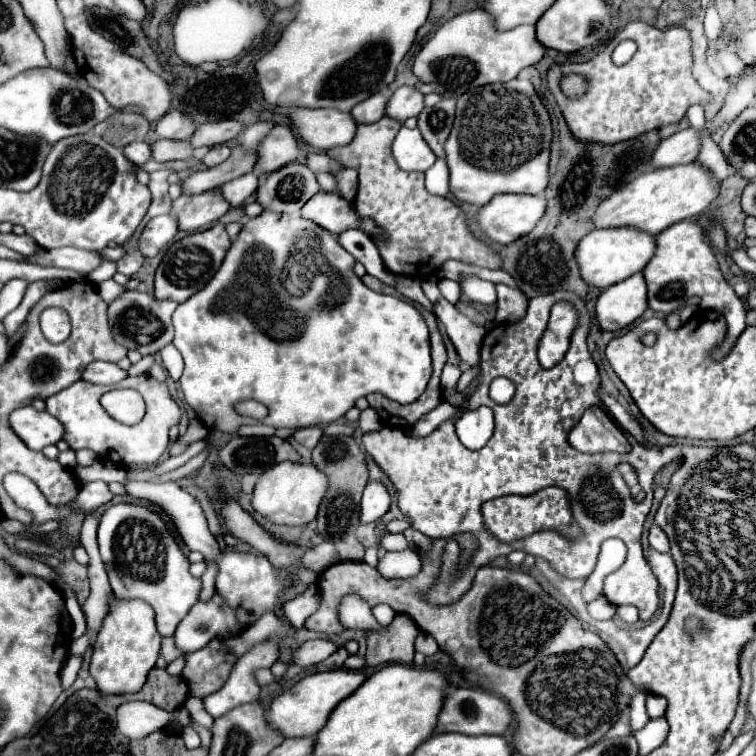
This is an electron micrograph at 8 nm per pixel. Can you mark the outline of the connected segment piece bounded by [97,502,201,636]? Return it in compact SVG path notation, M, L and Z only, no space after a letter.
M119 502L103 512L97 540L115 598L145 600L155 610L157 632L173 636L181 618L199 600L201 580L189 574L189 560L171 530L167 530L165 518L153 508Z

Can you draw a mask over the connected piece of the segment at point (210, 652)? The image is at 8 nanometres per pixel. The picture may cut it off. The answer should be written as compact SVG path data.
M217 638L205 648L187 654L183 678L189 682L191 696L205 698L207 694L219 690L225 684L233 664L235 658L223 650Z

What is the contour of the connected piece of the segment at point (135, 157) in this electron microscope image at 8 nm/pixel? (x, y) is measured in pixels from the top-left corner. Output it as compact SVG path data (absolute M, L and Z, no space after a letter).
M131 142L123 148L125 158L129 158L133 164L141 166L143 162L147 162L151 158L151 146L147 142Z

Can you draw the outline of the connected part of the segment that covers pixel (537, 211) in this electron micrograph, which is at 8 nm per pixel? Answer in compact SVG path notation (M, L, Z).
M497 194L477 212L477 224L491 242L511 244L529 234L545 212L543 196Z

